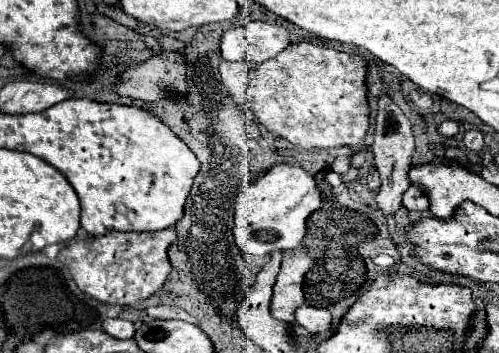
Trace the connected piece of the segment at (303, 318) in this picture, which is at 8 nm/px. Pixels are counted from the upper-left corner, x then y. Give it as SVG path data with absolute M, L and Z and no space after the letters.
M302 304L296 310L296 324L308 332L328 332L330 322L332 322L332 318L326 308L314 308L314 306Z

